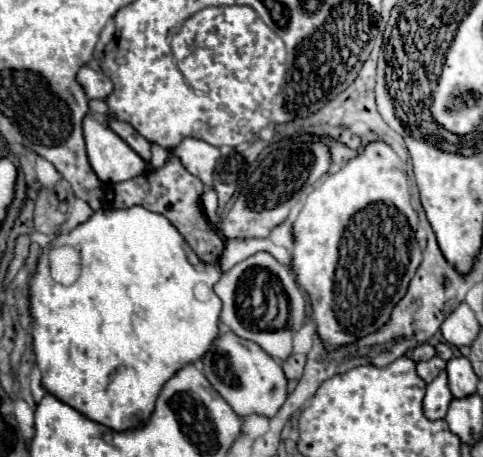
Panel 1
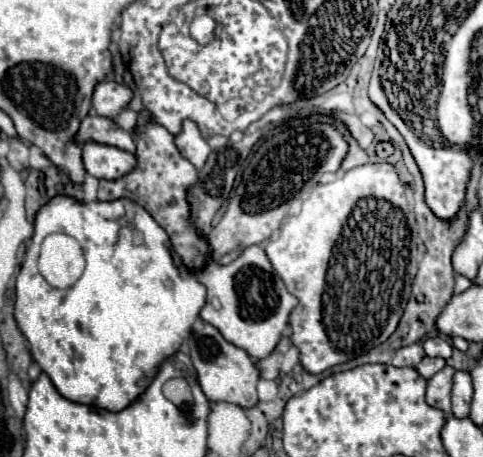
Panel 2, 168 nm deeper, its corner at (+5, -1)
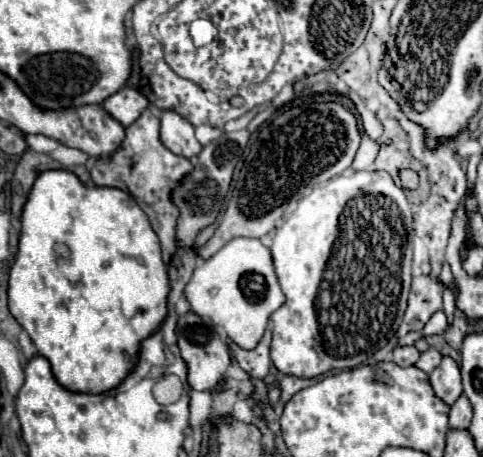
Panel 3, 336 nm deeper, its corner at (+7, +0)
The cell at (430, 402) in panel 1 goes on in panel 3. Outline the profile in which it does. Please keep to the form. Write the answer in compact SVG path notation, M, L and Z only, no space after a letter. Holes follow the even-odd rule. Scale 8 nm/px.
M443 356L441 364L429 374L429 382L431 382L435 394L441 400L445 400L447 404L453 404L463 394L459 366L451 356Z

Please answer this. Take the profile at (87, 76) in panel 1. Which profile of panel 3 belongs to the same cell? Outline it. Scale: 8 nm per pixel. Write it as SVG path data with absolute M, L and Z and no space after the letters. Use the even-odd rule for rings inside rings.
M125 86L125 88L121 88L119 92L115 92L113 96L107 98L103 102L103 108L115 120L119 120L123 126L129 126L137 120L137 116L141 116L141 112L145 108L149 108L149 100L141 92Z

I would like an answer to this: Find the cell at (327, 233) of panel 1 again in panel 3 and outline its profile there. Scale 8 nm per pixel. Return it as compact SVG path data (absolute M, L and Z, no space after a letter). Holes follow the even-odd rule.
M351 166L325 182L309 182L275 212L283 213L283 226L273 238L273 264L285 294L285 304L271 314L271 360L279 374L315 378L329 370L347 370L371 360L395 336L411 286L409 202L387 172L354 171Z

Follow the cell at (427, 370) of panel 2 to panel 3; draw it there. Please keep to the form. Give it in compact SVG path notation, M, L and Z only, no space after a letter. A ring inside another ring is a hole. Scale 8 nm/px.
M429 348L427 352L423 352L423 354L419 356L419 360L417 360L415 366L429 374L429 372L439 364L439 362L441 362L441 354L439 354L435 348Z

